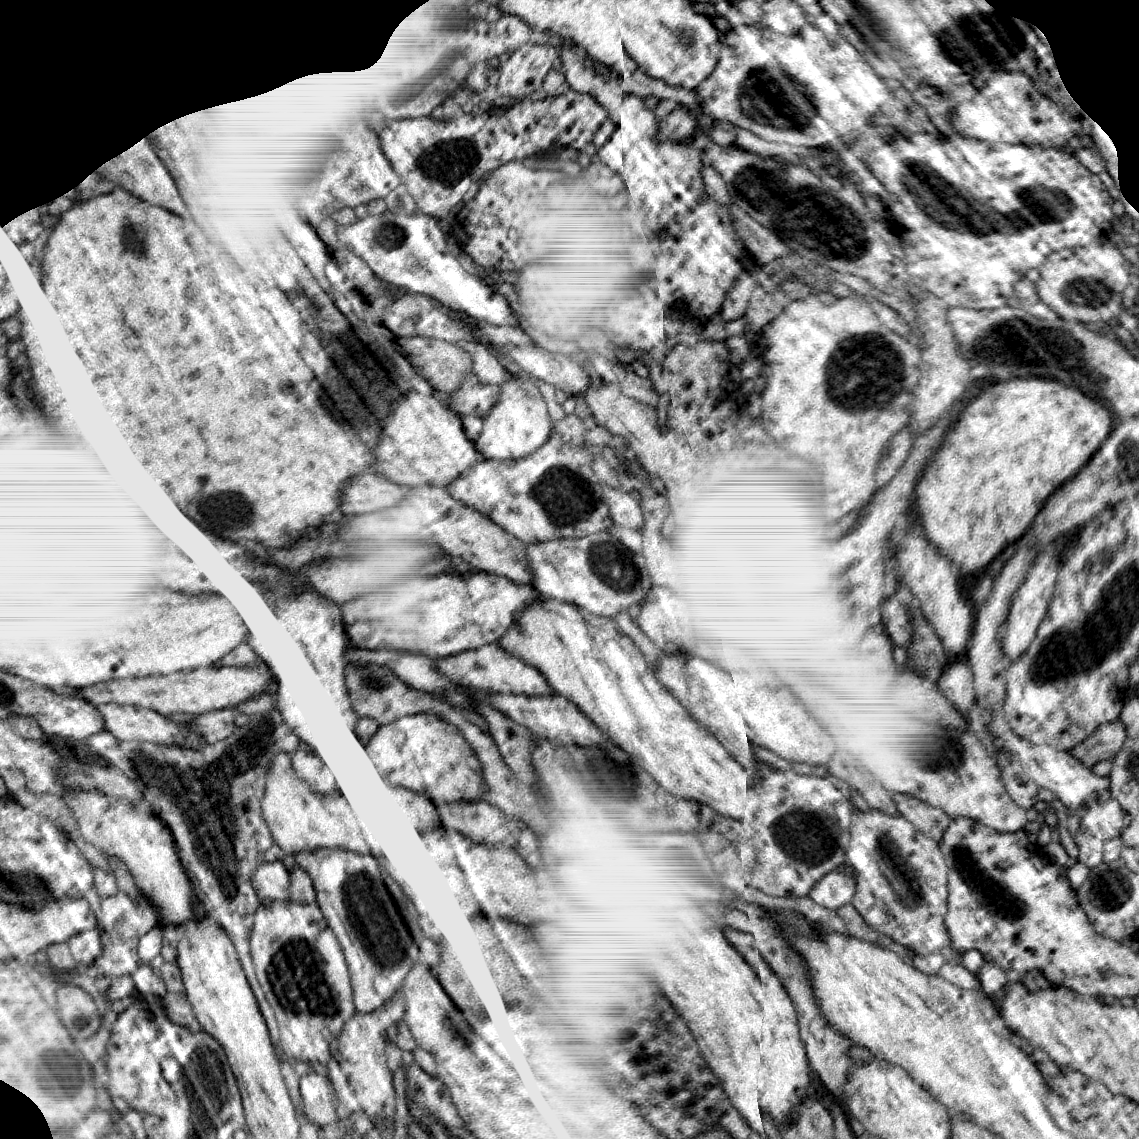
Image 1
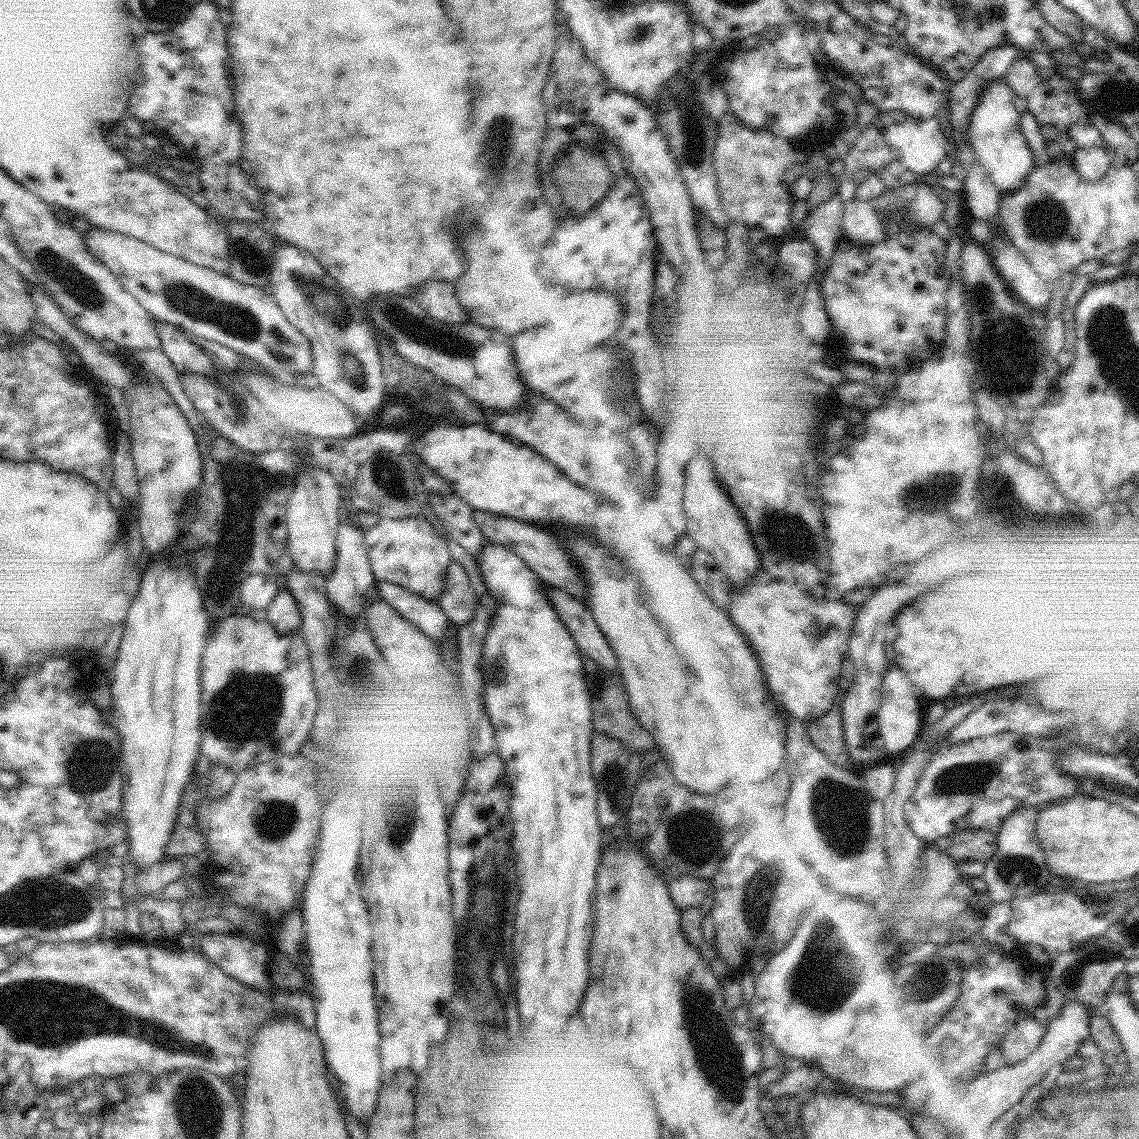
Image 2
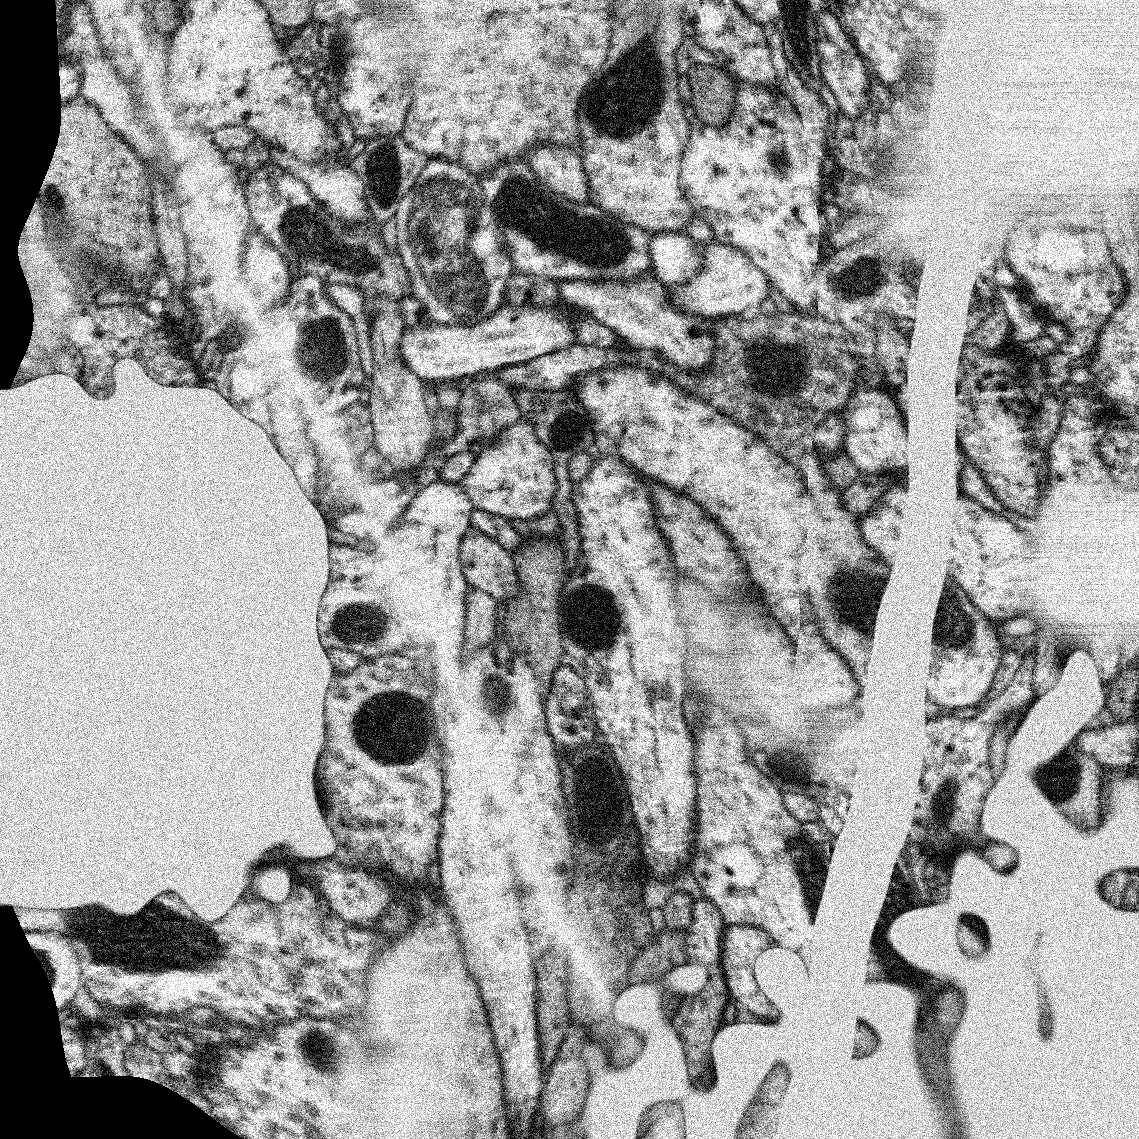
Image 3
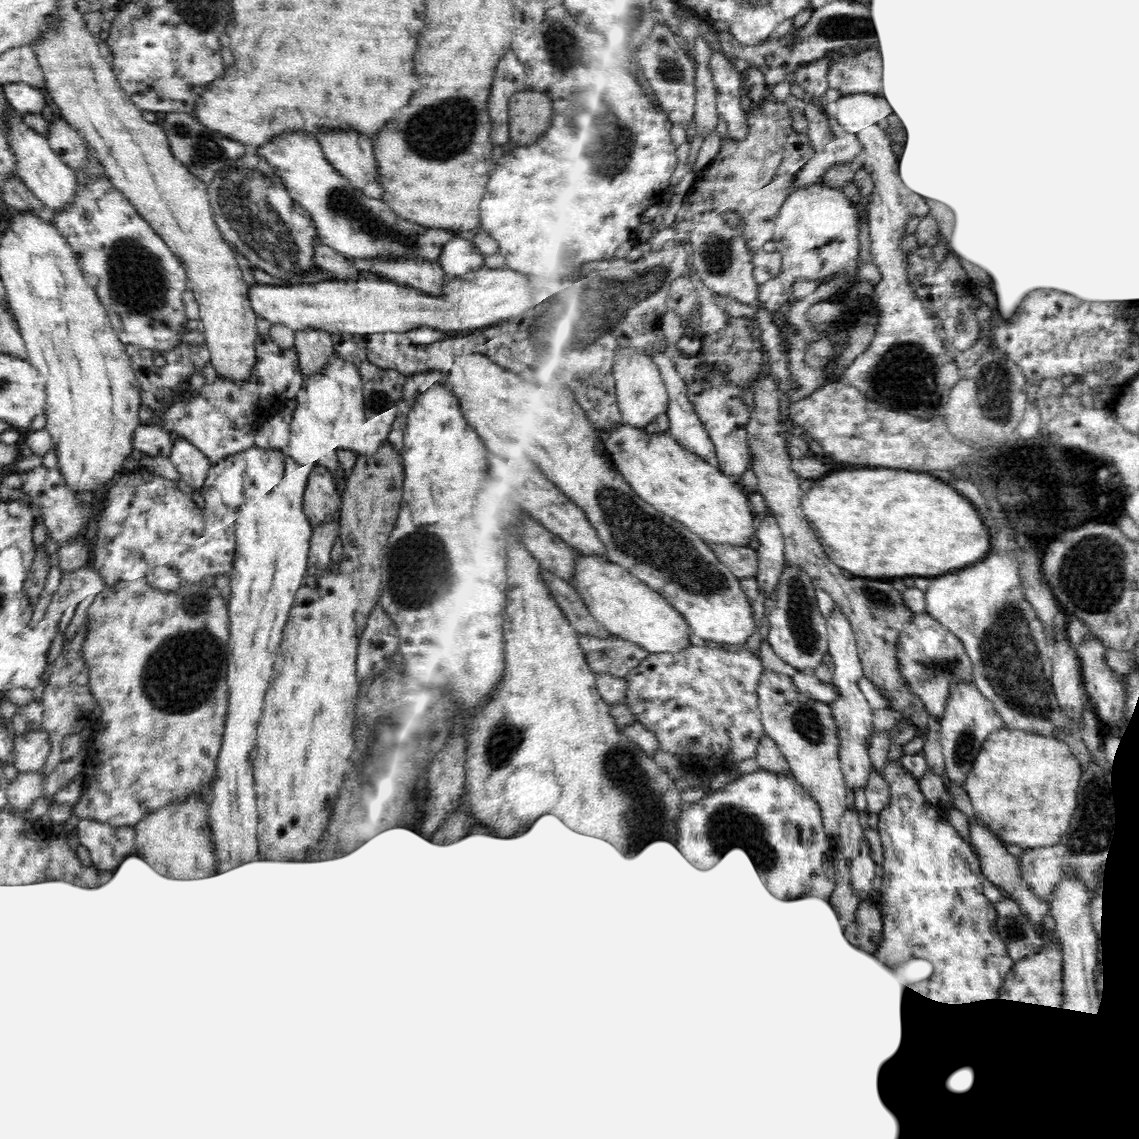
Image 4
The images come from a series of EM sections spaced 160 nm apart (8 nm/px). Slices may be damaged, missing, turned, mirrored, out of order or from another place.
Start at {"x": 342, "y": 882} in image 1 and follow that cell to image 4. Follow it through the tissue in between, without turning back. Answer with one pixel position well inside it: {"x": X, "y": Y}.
{"x": 222, "y": 418}

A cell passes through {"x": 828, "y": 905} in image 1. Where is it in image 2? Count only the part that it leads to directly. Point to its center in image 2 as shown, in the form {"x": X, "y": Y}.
{"x": 690, "y": 891}

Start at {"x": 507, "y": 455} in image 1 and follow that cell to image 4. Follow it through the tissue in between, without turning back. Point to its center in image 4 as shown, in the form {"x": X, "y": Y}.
{"x": 480, "y": 299}

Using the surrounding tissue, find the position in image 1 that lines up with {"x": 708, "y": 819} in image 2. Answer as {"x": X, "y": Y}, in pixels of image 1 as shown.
{"x": 798, "y": 817}

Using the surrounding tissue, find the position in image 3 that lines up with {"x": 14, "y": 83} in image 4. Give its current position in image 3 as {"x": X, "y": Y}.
{"x": 232, "y": 152}

